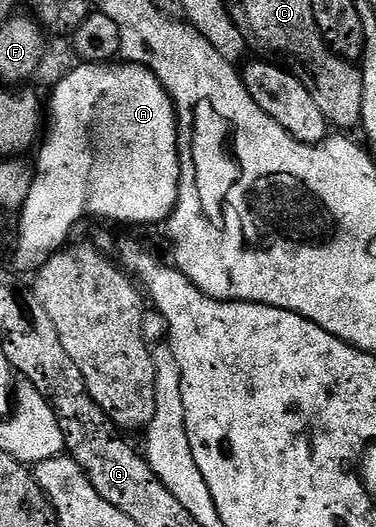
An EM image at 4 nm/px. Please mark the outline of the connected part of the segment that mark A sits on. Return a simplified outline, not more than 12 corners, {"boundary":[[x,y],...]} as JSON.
{"boundary":[[129,62],[79,63],[48,100],[19,269],[85,216],[169,221],[174,100]]}

